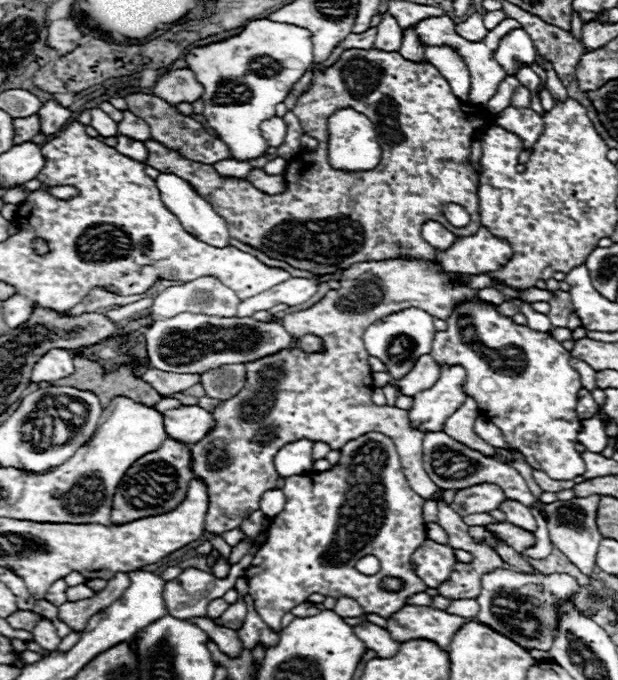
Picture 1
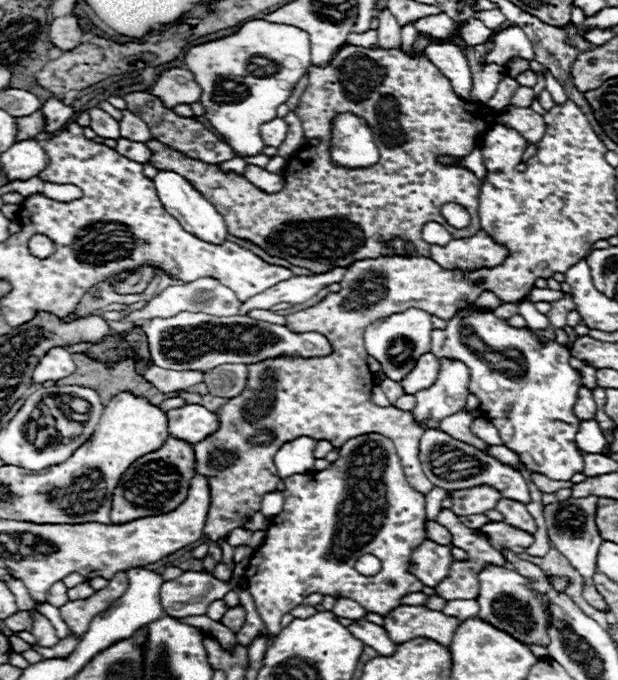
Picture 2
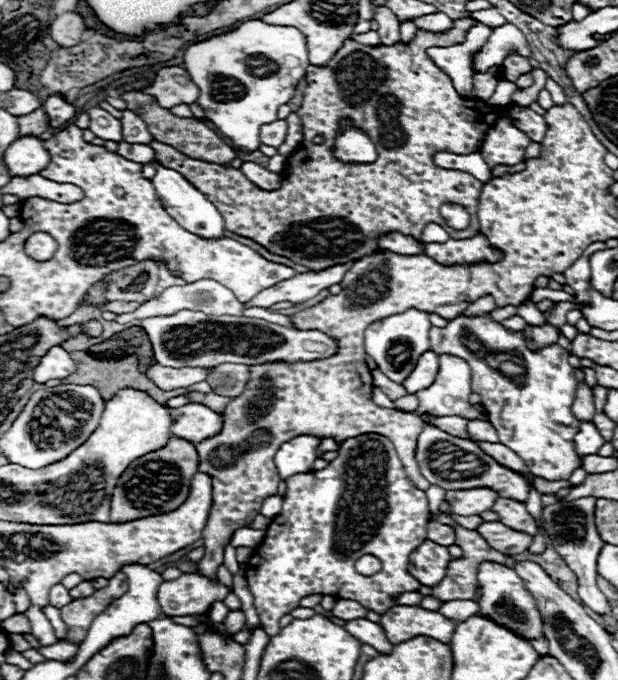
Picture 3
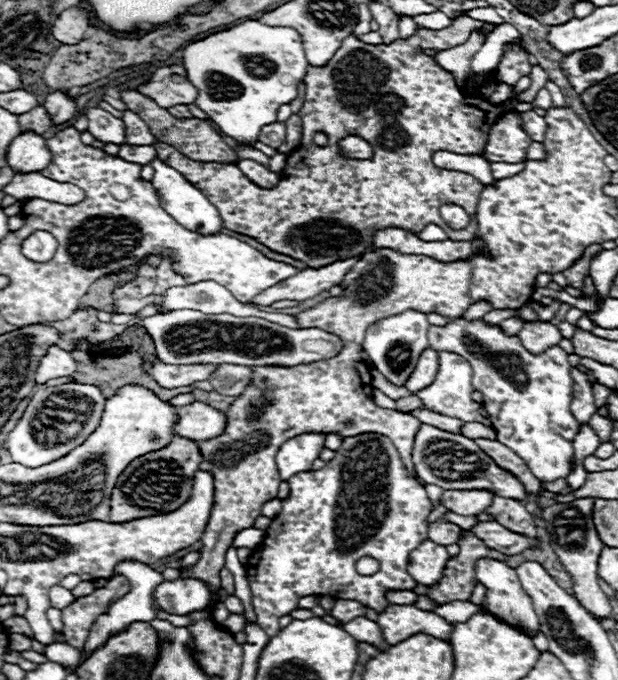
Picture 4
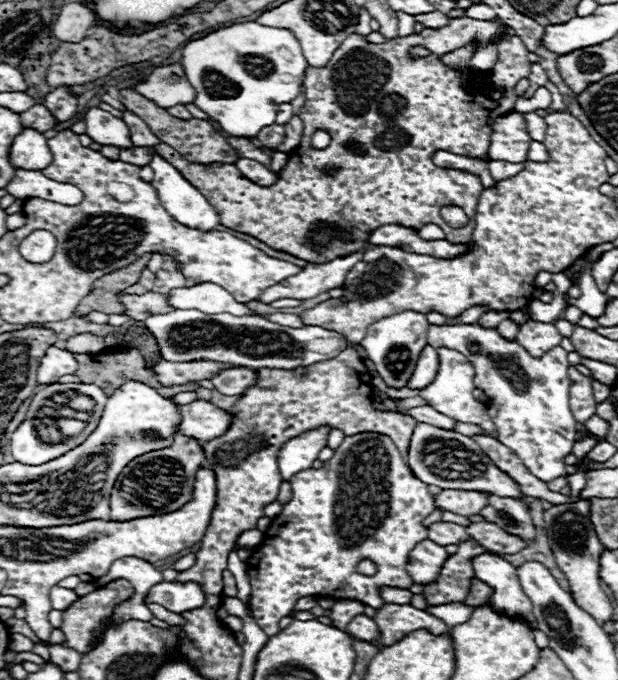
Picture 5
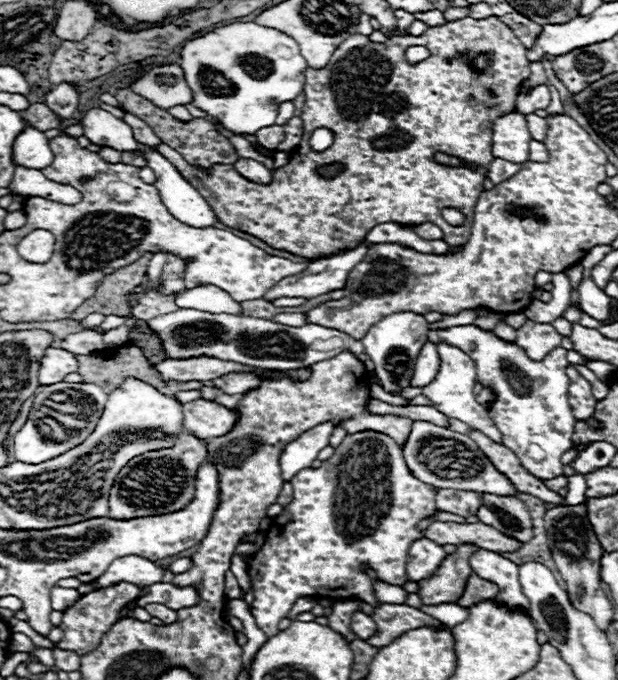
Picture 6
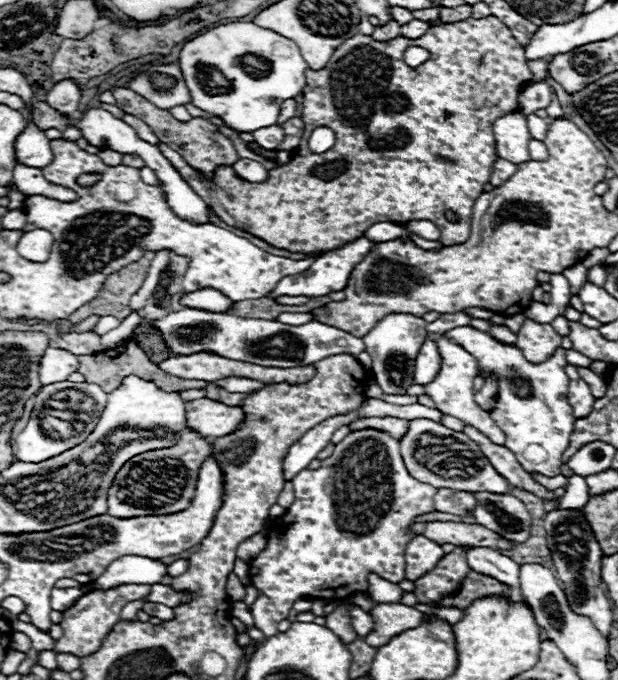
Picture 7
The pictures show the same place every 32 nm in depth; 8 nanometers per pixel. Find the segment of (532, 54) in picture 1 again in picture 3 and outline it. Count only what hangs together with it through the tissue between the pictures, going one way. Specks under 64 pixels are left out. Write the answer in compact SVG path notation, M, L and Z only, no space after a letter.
M502 24L492 30L486 46L482 46L478 56L472 60L472 68L476 72L486 72L492 66L500 66L504 56L514 50L522 56L530 56L530 48L526 44L524 34L512 24Z

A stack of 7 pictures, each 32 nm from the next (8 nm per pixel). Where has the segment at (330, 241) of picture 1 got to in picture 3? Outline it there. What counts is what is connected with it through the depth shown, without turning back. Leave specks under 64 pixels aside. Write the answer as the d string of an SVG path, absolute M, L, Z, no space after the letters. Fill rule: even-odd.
M458 18L454 20L452 28L434 34L426 30L418 30L416 36L404 44L396 42L394 46L364 46L354 40L344 40L340 52L322 68L308 66L306 72L306 90L302 98L302 106L296 112L304 126L304 142L300 150L296 150L288 158L288 166L282 172L282 184L278 190L260 190L256 184L252 184L240 170L232 166L220 166L220 164L208 164L200 160L192 160L184 154L180 154L176 148L170 148L162 142L150 142L150 146L156 150L156 160L164 164L166 168L176 168L192 186L200 188L212 204L216 204L218 212L224 218L226 230L252 238L254 242L262 244L274 254L286 256L298 264L308 266L310 270L324 270L332 264L342 264L348 260L360 260L366 254L378 252L376 238L382 232L400 230L404 234L410 234L414 238L420 238L422 228L428 222L440 224L452 238L464 240L478 234L478 196L482 190L480 180L470 176L468 172L460 170L446 170L438 168L434 164L436 152L452 152L452 154L472 154L480 152L486 132L488 130L476 130L476 124L494 124L502 116L506 108L494 108L488 106L482 100L462 98L452 84L452 78L444 74L428 56L426 48L430 46L454 46L462 44L466 40L466 32L476 24L472 18ZM344 118L354 120L354 126L364 130L368 138L376 144L376 160L370 164L346 164L340 162L334 156L334 140L340 134L340 122ZM314 136L324 136L324 144L314 144ZM442 204L460 204L466 208L466 212L472 216L472 222L466 230L454 230L446 226L444 218L440 216Z

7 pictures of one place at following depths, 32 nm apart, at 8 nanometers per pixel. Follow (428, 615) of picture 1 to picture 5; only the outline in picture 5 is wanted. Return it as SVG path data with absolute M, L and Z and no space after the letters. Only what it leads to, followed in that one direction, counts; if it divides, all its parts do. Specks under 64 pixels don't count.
M384 604L382 608L376 610L374 616L378 630L380 630L380 638L376 638L372 644L374 646L390 646L396 640L404 638L408 632L412 630L432 630L434 634L442 634L442 632L450 632L450 628L438 620L432 614L426 614L424 610L418 610L410 604L396 604L396 606L388 606Z

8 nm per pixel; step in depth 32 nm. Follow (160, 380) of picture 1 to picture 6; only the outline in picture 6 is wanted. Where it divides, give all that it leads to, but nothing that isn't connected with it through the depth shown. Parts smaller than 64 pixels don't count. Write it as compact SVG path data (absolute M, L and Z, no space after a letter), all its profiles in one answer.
M194 356L194 358L186 358L186 360L164 360L164 362L156 364L156 368L160 368L160 372L166 380L180 380L180 382L214 380L214 378L220 378L224 374L235 371L249 372L254 374L258 380L262 380L264 377L279 379L282 376L288 376L290 380L308 380L312 376L310 368L266 370L238 362L210 358L210 356Z

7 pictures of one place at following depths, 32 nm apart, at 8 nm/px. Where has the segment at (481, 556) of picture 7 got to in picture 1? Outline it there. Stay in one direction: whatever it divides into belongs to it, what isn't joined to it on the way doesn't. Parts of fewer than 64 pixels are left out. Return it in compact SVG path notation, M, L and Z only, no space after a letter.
M496 568L482 576L482 592L476 598L480 604L478 620L496 628L496 632L504 632L508 638L516 640L524 648L540 648L548 650L552 646L552 632L556 628L556 598L570 596L570 592L578 588L576 580L568 574L540 574L526 576L514 570Z

